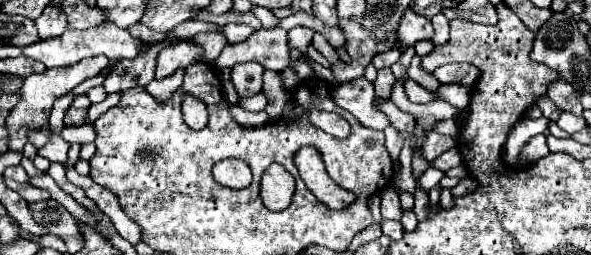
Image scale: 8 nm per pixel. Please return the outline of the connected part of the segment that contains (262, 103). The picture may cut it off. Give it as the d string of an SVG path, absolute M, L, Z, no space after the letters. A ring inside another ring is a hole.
M260 92L258 95L240 99L238 105L248 109L248 111L262 111L266 107L266 96L263 92Z

